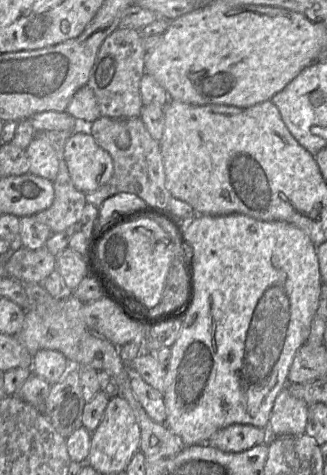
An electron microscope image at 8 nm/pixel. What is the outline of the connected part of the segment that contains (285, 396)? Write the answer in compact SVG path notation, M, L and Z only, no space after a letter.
M287 386L284 387L276 398L271 412L269 439L305 434L308 406L304 400L293 396Z

